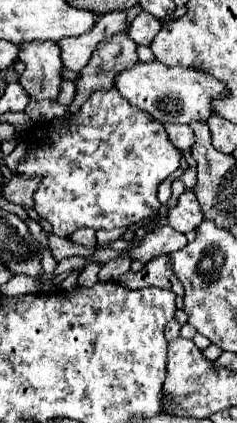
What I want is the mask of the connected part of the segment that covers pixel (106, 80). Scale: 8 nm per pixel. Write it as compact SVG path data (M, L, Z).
M118 32L110 38L104 38L92 52L90 62L80 72L80 78L76 80L76 96L70 104L70 110L78 114L86 98L92 96L96 90L111 90L114 86L114 78L126 66L138 62L136 56L136 44L128 40L126 32Z

